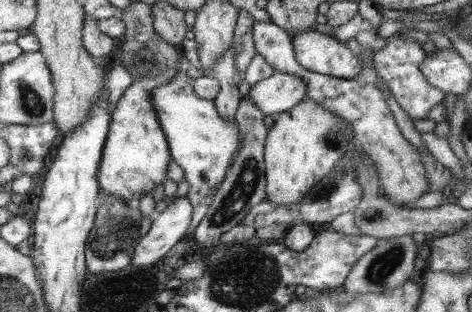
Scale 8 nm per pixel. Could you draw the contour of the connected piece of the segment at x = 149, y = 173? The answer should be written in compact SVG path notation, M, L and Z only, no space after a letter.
M167 67L159 71L157 77L139 77L133 80L131 86L117 101L109 122L97 173L100 191L119 196L125 202L134 203L142 195L153 192L157 184L163 184L167 180L170 152L167 137L153 109L152 91L157 86L169 84L177 72L180 72L179 68Z

